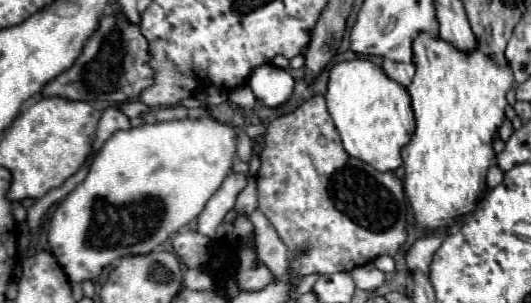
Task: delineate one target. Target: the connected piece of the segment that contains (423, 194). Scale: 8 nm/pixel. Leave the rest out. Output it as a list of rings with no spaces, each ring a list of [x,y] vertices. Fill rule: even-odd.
[[[419,33],[415,37],[413,63],[417,67],[417,73],[407,91],[413,97],[415,131],[411,135],[411,141],[401,149],[405,167],[403,185],[417,223],[425,227],[425,231],[435,231],[435,227],[451,227],[459,215],[471,213],[477,207],[477,197],[485,189],[487,169],[495,159],[491,145],[497,137],[497,129],[505,119],[505,95],[513,87],[515,79],[509,65],[499,65],[479,47],[463,53],[441,37],[433,37],[429,33]]]

